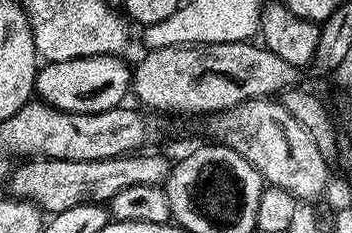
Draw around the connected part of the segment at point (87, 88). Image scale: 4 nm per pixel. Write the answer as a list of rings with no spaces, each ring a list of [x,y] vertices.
[[[115,54],[83,56],[75,60],[45,62],[38,69],[35,94],[40,101],[68,114],[107,112],[122,105],[131,90],[131,66]]]

